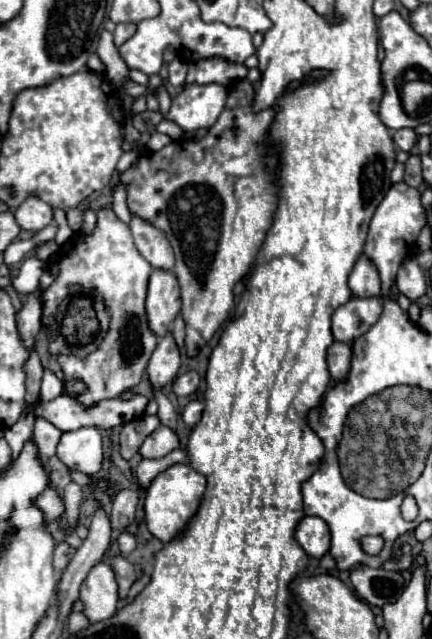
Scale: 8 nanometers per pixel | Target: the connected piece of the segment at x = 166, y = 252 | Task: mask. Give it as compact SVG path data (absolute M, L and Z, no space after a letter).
M134 213L130 221L130 231L134 243L138 245L136 249L154 269L166 269L166 271L174 269L174 251L166 233L162 233L150 221L144 221Z

